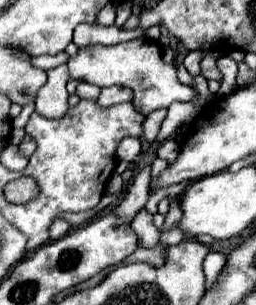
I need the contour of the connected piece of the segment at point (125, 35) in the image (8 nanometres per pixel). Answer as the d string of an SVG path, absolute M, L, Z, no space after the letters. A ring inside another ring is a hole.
M98 22L94 24L80 24L74 30L74 44L76 46L86 46L86 44L118 44L122 40L134 40L141 38L144 30L138 27L132 32L118 30L116 26L100 26Z

